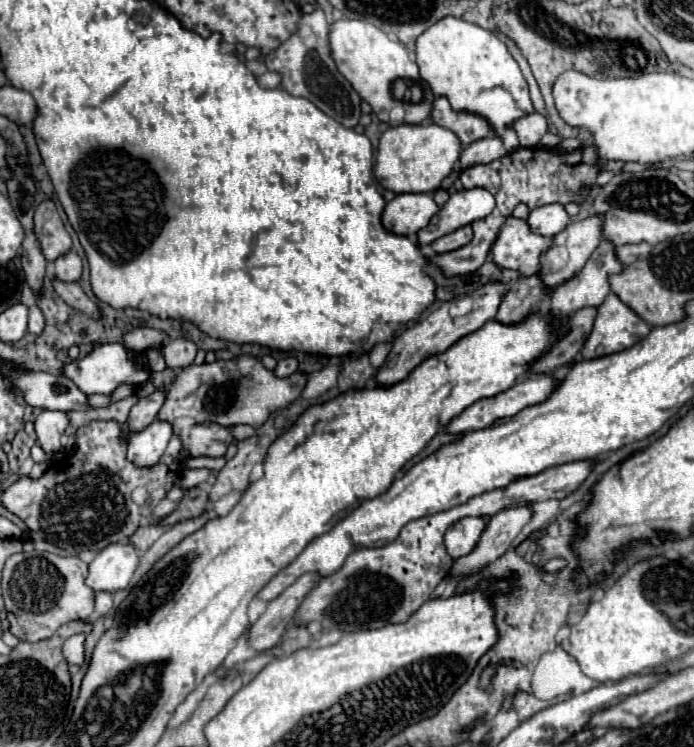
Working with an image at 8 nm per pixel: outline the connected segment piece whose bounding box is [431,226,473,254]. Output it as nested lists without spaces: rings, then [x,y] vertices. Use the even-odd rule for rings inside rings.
[[[463,226],[463,228],[455,230],[455,232],[447,234],[447,236],[437,238],[437,240],[431,244],[431,248],[433,248],[433,252],[443,254],[443,252],[451,252],[451,250],[457,250],[457,248],[469,244],[471,238],[473,238],[473,230],[471,230],[471,226]]]

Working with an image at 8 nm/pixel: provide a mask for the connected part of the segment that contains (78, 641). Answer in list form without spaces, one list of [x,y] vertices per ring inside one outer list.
[[[75,634],[69,640],[65,640],[63,656],[65,656],[67,664],[71,664],[71,666],[83,664],[83,642],[85,642],[85,634]]]

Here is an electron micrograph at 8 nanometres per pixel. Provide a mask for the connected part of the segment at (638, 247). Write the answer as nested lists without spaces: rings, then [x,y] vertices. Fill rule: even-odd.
[[[641,242],[641,244],[625,244],[625,246],[619,246],[617,248],[617,254],[619,254],[619,260],[627,266],[627,264],[633,264],[641,258],[645,258],[647,254],[651,252],[651,246]]]

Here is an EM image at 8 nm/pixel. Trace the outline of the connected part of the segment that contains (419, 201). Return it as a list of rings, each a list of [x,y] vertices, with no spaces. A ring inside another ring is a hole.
[[[397,194],[383,210],[383,226],[387,232],[413,236],[425,228],[439,212],[431,194]]]

